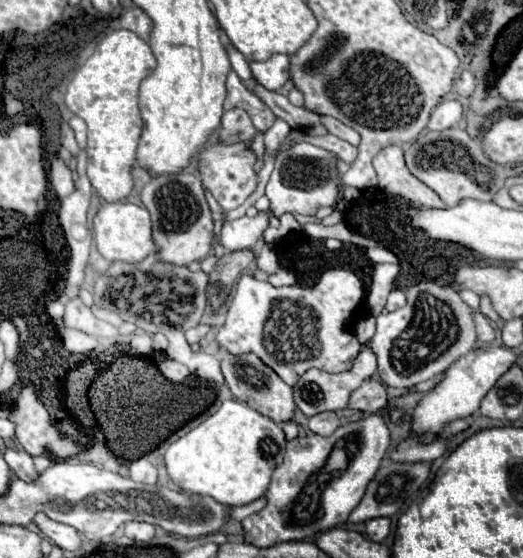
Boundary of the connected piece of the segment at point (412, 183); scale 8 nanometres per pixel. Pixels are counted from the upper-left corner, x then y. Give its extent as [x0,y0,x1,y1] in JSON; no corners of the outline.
[374,147,446,207]

